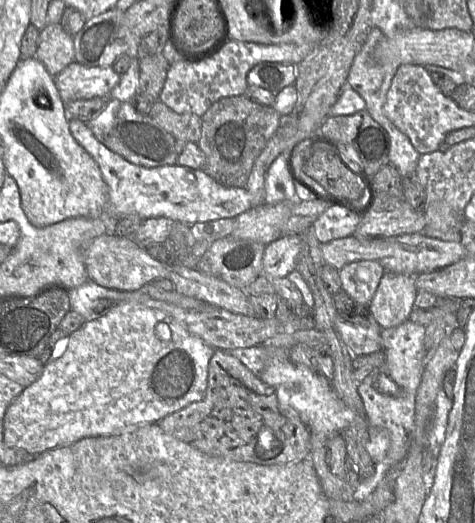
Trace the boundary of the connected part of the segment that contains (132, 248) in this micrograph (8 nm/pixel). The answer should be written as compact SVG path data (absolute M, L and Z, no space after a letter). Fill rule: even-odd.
M103 234L94 238L85 250L84 261L89 280L119 291L136 291L157 279L169 279L172 266L155 259L131 237L114 234Z

